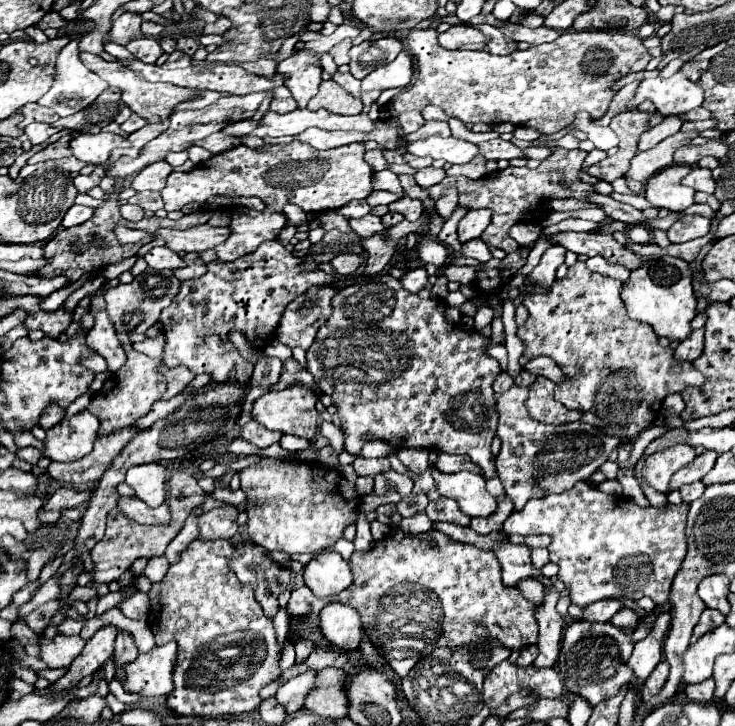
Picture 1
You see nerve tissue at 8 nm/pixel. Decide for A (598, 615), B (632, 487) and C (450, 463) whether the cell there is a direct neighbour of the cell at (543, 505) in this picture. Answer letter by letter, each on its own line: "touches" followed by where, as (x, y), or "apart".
A: touches (603, 599)
B: touches (634, 502)
C: apart

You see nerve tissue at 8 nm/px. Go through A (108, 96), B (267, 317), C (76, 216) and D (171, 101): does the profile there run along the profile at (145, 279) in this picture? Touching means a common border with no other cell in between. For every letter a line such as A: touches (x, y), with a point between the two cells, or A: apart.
A: apart
B: touches (170, 302)
C: apart
D: apart

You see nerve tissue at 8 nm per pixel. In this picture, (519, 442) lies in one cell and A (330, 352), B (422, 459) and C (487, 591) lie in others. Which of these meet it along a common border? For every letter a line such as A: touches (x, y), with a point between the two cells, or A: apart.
A: touches (497, 414)
B: apart
C: apart

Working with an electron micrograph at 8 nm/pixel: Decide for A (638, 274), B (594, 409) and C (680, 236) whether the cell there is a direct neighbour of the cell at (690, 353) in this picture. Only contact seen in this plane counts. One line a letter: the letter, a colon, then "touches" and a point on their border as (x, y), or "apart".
A: touches (688, 336)
B: touches (681, 360)
C: apart

